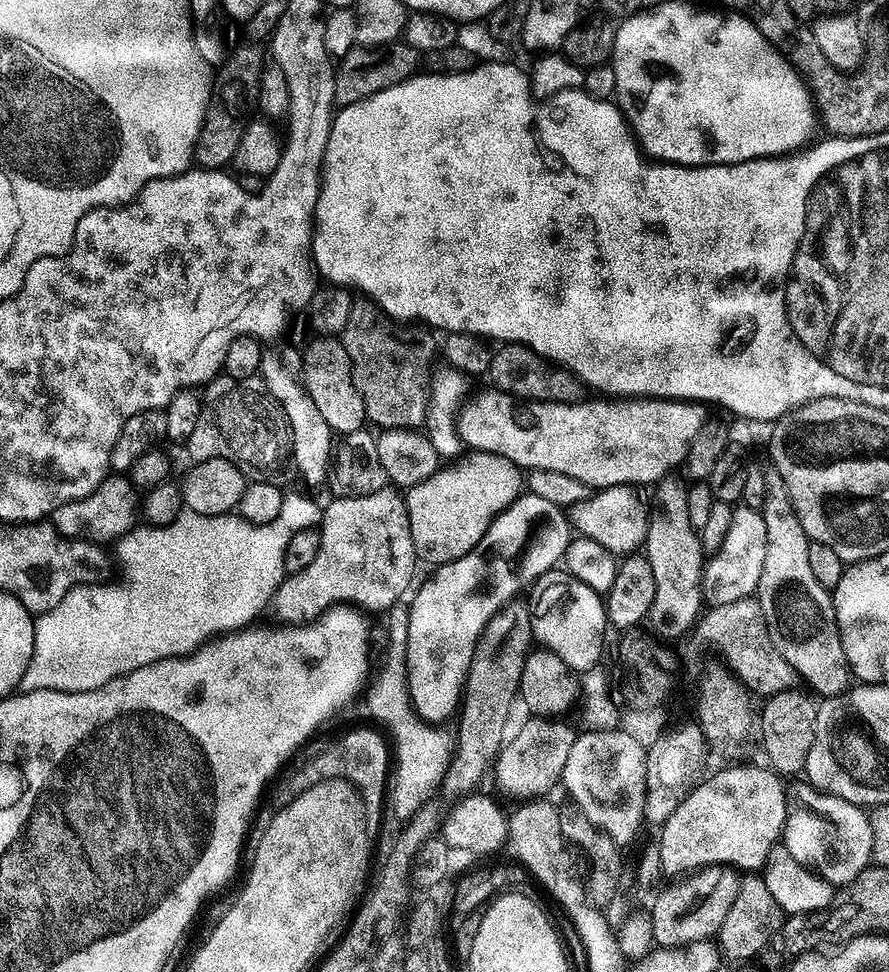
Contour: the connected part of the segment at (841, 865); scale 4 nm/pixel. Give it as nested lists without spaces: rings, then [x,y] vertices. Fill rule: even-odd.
[[[804,786],[791,801],[784,824],[782,847],[790,850],[795,860],[818,873],[826,883],[833,886],[853,884],[873,863],[873,846],[872,821],[861,805],[817,792],[811,786]]]

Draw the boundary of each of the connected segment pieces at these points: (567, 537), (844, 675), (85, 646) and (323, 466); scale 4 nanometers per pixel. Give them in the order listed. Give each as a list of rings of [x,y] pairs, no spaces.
[[[521,494],[493,518],[481,541],[468,554],[454,562],[439,565],[433,571],[436,573],[420,589],[417,587],[411,593],[406,630],[406,674],[408,697],[412,699],[412,709],[421,720],[440,726],[445,723],[443,720],[451,721],[457,715],[476,644],[488,623],[503,605],[512,603],[514,594],[520,594],[524,587],[527,589],[540,576],[555,569],[565,559],[565,552],[573,539],[574,532],[563,507],[533,494]]]
[[[775,470],[765,473],[762,511],[766,518],[766,563],[762,566],[762,578],[754,596],[760,602],[760,613],[766,618],[770,638],[778,654],[790,662],[797,677],[803,683],[805,680],[817,697],[843,696],[849,691],[854,677],[842,650],[832,594],[822,586],[822,582],[818,582],[818,578],[814,578],[808,535],[806,530],[802,530],[802,522],[798,522],[798,514],[782,482],[782,474]]]
[[[285,491],[284,509],[274,522],[269,524],[255,524],[250,520],[244,519],[239,514],[229,514],[226,516],[207,516],[191,510],[185,510],[178,514],[169,524],[148,524],[134,526],[119,540],[115,541],[114,549],[120,555],[120,560],[124,563],[124,568],[128,571],[128,581],[125,584],[112,584],[105,582],[103,584],[79,584],[77,588],[72,588],[58,606],[49,612],[41,612],[35,617],[32,630],[32,657],[30,664],[26,666],[26,672],[20,679],[19,691],[33,692],[34,690],[58,690],[59,692],[85,692],[86,690],[98,690],[98,686],[106,686],[119,676],[130,674],[130,670],[138,670],[138,666],[150,666],[150,662],[162,662],[170,660],[175,656],[190,656],[197,649],[203,647],[209,641],[215,640],[229,632],[239,632],[247,629],[253,623],[252,620],[259,614],[263,608],[266,608],[276,593],[276,588],[281,584],[286,575],[282,554],[286,552],[286,542],[298,534],[298,530],[307,528],[316,528],[320,523],[322,515],[321,505],[315,504],[308,496],[303,496],[300,492]]]
[[[284,344],[281,348],[269,347],[260,363],[258,375],[264,381],[266,390],[270,390],[270,394],[282,406],[282,410],[288,419],[288,430],[292,433],[292,464],[298,476],[300,472],[301,478],[312,488],[318,487],[319,484],[327,485],[334,459],[334,433],[331,426],[326,422],[326,418],[322,418],[318,406],[314,406],[310,394],[304,389],[301,349],[299,347],[296,349],[292,344]]]

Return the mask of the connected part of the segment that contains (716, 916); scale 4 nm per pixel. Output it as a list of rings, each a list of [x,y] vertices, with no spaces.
[[[723,865],[701,869],[689,875],[669,892],[664,892],[650,907],[654,938],[662,948],[685,948],[688,944],[712,940],[726,919],[734,898],[738,895],[741,877],[735,869]]]

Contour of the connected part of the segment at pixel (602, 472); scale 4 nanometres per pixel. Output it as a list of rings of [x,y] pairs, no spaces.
[[[499,390],[487,391],[480,393],[476,398],[474,396],[460,418],[461,437],[467,443],[469,441],[472,445],[476,446],[474,448],[477,453],[487,452],[490,455],[501,455],[502,458],[509,459],[510,462],[516,464],[521,470],[528,470],[530,468],[529,470],[535,470],[536,472],[557,471],[558,474],[569,475],[570,478],[579,480],[579,482],[584,483],[591,490],[613,488],[614,486],[622,486],[623,484],[629,486],[641,486],[640,484],[656,486],[672,472],[671,468],[679,469],[684,461],[688,459],[692,444],[705,431],[706,425],[704,423],[708,420],[709,412],[709,409],[700,402],[690,400],[657,400],[655,398],[634,398],[621,402],[617,402],[612,398],[592,398],[596,400],[585,398],[579,404],[545,404],[543,402],[536,402],[529,406],[524,402],[517,403],[506,392]]]

